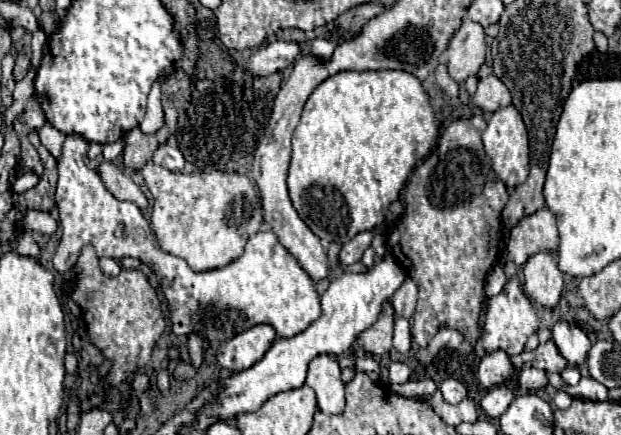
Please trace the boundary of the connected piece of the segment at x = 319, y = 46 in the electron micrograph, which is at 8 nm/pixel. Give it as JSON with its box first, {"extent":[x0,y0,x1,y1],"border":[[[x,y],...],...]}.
{"extent":[310,38,334,58],"border":[[[316,38],[316,40],[312,42],[310,54],[318,56],[318,58],[328,58],[332,52],[334,52],[334,42],[324,40],[324,38]]]}

